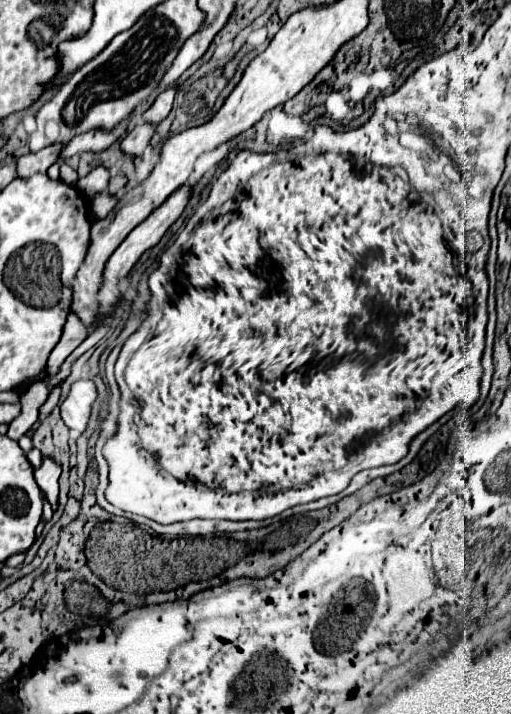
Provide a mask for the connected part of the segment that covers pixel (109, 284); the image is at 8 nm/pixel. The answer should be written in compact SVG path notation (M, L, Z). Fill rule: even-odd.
M182 185L182 187L178 187L178 189L170 195L170 199L166 199L166 203L162 203L162 207L158 207L158 211L154 211L154 215L148 215L148 219L144 219L144 221L124 239L124 243L114 251L114 255L112 255L110 261L106 263L106 281L102 283L102 289L100 289L100 293L98 293L98 297L100 297L100 317L102 317L104 313L108 313L110 309L116 309L116 303L118 303L118 299L120 299L118 281L128 275L128 271L130 271L132 265L140 259L140 255L142 255L144 251L148 251L150 247L154 247L154 245L164 237L164 233L172 227L172 223L184 213L184 209L186 209L186 205L188 205L188 201L190 201L190 197L192 197L192 191L194 191L194 185Z

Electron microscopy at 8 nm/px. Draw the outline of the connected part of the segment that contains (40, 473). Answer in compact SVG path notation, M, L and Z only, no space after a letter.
M44 457L44 463L40 469L36 469L36 483L42 489L46 501L52 505L52 509L58 509L58 479L60 479L60 465L52 459Z

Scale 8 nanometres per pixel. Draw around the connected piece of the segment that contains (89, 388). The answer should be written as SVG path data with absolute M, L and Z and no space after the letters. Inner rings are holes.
M90 379L76 381L70 389L68 399L60 403L64 423L74 431L84 433L88 427L90 415L92 415L92 405L96 403L96 399L98 399L98 391L96 391L94 381L90 381Z

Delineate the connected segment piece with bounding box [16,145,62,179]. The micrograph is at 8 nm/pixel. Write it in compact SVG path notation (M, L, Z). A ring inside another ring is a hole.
M62 145L58 147L46 147L38 153L28 153L28 155L22 155L18 159L18 169L16 169L16 175L20 179L28 179L30 175L36 175L36 173L46 173L48 167L52 163L58 161L58 151L62 149Z

